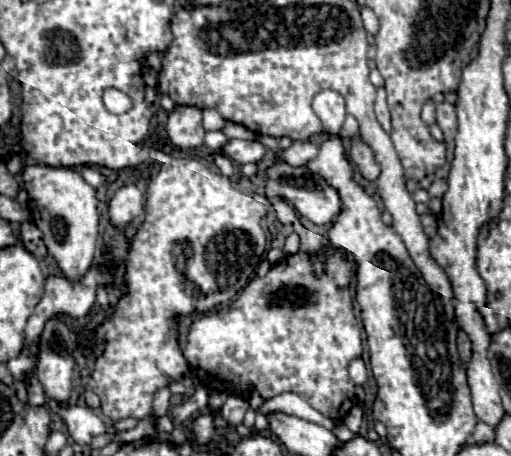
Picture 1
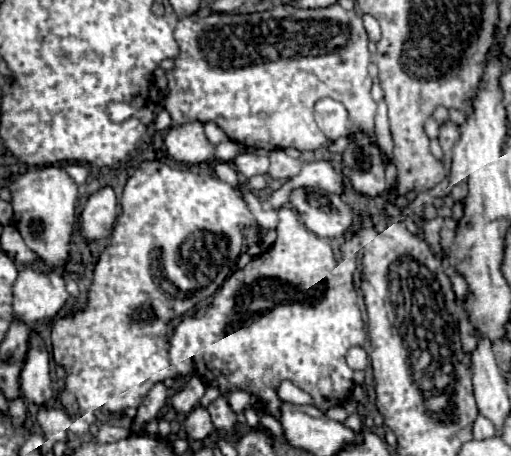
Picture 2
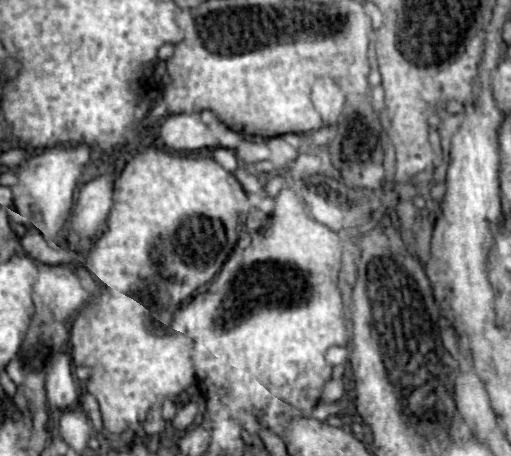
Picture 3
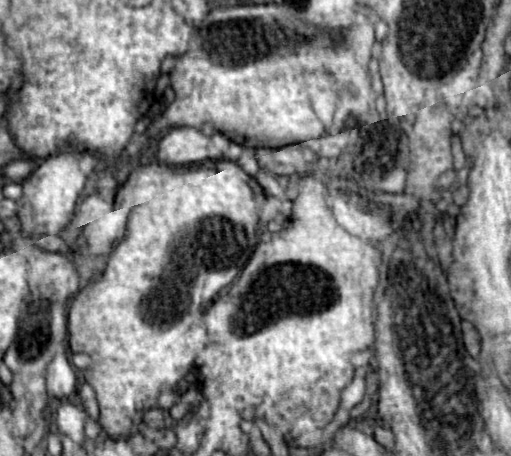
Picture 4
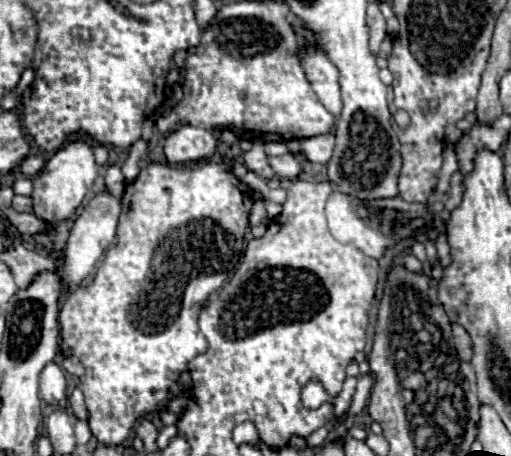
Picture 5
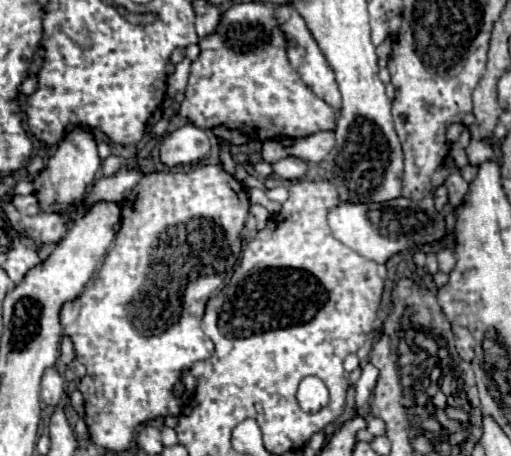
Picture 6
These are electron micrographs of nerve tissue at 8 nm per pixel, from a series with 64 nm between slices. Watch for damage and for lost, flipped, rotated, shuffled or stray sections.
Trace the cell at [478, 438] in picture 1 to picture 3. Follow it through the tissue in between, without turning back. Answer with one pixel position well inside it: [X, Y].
[462, 434]

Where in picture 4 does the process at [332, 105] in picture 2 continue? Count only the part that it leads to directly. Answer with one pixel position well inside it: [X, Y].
[323, 88]

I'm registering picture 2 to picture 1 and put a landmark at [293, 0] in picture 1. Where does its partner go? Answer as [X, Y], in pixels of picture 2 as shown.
[295, 11]

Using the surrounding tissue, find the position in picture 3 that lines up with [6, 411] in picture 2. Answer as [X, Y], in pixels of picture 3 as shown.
[28, 413]

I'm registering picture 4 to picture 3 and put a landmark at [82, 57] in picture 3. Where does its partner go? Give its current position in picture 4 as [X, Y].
[85, 69]

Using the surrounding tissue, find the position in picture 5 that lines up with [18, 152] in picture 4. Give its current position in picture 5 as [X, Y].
[27, 148]

